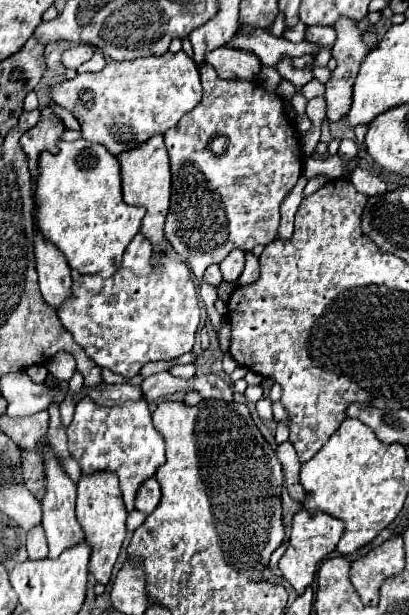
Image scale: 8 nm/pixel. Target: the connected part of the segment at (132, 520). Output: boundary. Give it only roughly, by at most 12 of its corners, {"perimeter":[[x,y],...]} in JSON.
{"perimeter":[[131,510],[127,530],[135,530],[145,522],[147,514]]}

